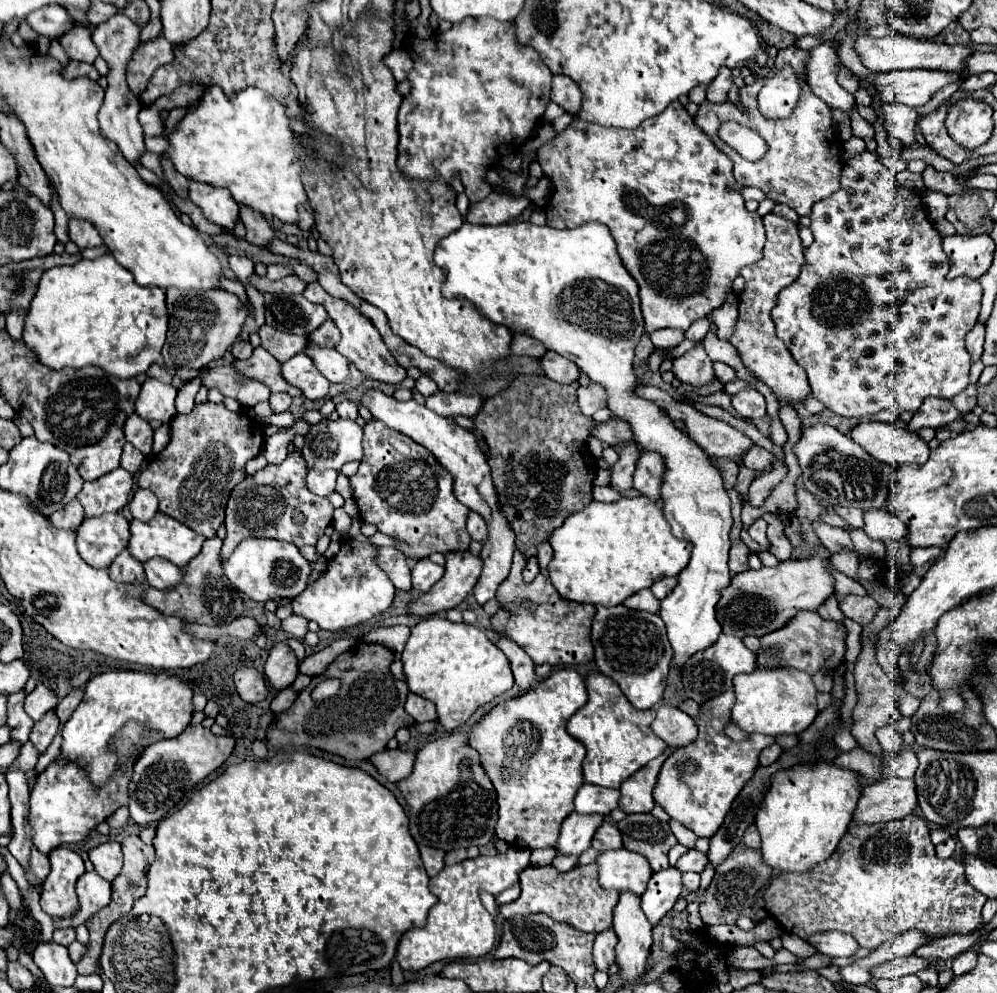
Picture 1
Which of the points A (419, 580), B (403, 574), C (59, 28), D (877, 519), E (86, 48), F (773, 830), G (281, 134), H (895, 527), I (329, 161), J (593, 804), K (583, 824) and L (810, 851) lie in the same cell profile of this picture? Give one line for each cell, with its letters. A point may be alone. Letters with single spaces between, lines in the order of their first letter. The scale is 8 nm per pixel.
A
B
C
D H
E
F L
G I
J
K

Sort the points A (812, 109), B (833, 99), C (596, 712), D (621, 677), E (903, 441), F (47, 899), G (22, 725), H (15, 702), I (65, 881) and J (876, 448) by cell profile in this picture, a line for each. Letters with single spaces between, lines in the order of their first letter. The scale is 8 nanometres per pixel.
A
B
C
D
E J
F I
G H

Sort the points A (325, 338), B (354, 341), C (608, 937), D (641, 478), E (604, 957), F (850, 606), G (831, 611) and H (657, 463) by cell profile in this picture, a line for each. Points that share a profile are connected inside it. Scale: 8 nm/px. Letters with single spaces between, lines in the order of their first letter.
A
B
C E
D H
F
G

